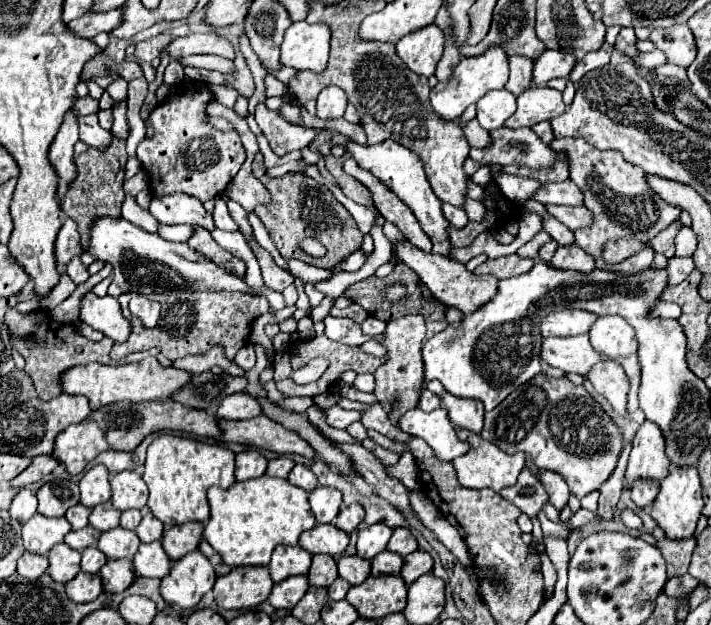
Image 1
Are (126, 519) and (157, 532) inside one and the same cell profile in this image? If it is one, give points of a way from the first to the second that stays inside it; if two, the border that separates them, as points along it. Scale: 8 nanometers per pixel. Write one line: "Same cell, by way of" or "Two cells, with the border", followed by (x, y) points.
Two cells, with the border (135, 531), (139, 527), (139, 524), (141, 523), (143, 511)

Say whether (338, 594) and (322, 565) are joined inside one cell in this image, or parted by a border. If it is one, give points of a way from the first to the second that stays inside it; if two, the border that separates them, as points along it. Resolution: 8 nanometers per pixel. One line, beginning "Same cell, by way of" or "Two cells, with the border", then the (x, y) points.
Two cells, with the border (327, 589), (331, 584), (333, 584), (333, 582), (338, 577)

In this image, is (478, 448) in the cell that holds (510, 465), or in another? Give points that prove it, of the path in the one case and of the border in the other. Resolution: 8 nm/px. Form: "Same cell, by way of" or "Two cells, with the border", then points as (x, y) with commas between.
Same cell, by way of (489, 464)

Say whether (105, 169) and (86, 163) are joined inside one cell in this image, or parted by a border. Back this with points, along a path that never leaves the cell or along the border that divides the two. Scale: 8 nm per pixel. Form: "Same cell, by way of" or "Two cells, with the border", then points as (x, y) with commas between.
Same cell, by way of (96, 166)

